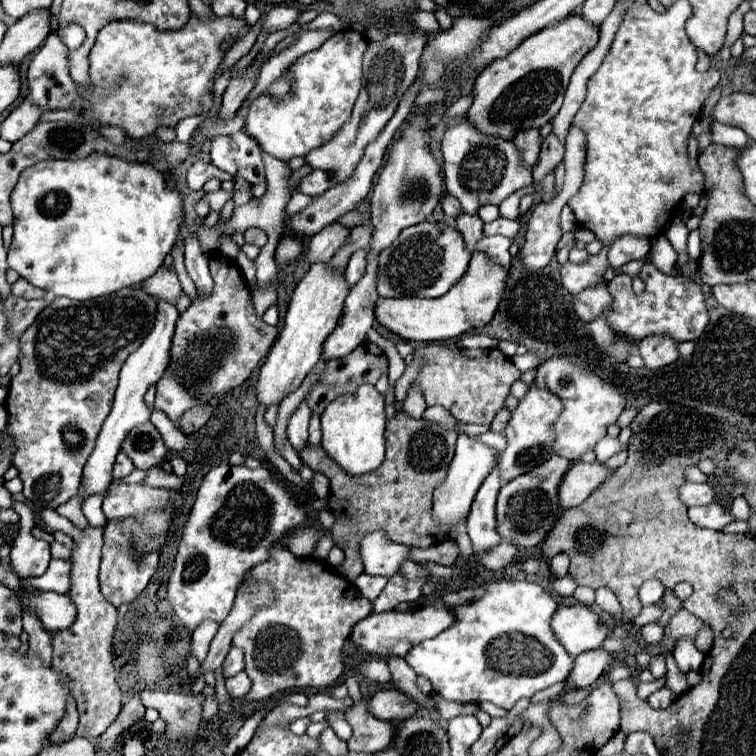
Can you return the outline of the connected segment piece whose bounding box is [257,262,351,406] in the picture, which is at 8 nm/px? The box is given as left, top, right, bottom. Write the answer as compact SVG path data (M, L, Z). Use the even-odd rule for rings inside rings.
M315 262L307 270L307 274L297 284L293 298L289 302L283 332L275 340L265 364L261 366L259 382L257 382L259 404L269 406L273 402L281 402L287 394L291 394L301 386L303 378L313 370L313 366L321 358L321 344L333 332L341 316L343 302L349 294L349 288L351 286L347 284L345 274L333 270L327 262Z

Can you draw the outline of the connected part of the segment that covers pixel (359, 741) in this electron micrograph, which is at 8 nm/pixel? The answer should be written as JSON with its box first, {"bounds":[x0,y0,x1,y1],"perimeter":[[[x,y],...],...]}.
{"bounds":[345,700,395,752],"perimeter":[[[361,700],[353,708],[345,712],[347,722],[353,728],[353,736],[347,742],[349,752],[379,752],[383,748],[389,748],[395,736],[395,728],[391,722],[375,720],[371,714],[365,710],[365,702]]]}

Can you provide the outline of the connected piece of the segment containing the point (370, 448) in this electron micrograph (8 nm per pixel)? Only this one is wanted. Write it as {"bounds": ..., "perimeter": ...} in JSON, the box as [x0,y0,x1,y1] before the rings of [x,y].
{"bounds":[321,384,385,476],"perimeter":[[[363,384],[351,396],[333,400],[321,416],[321,446],[327,456],[337,462],[349,476],[361,476],[377,470],[385,458],[385,402],[383,394],[371,384]]]}

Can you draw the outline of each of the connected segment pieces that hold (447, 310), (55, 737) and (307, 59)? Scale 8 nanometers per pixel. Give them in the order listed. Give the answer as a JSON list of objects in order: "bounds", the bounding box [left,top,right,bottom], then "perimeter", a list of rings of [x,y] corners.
[{"bounds":[375,252,507,342],"perimeter":[[[473,252],[471,262],[463,278],[439,298],[379,298],[375,304],[377,322],[389,332],[409,342],[441,342],[457,338],[473,328],[483,328],[495,314],[499,304],[499,292],[503,292],[503,280],[507,268],[493,266],[483,252]]]},{"bounds":[49,698,77,744],"perimeter":[[[69,698],[67,700],[67,708],[65,708],[65,716],[61,718],[61,722],[57,724],[57,728],[49,734],[49,740],[59,744],[63,740],[67,740],[71,734],[75,734],[77,728],[77,710],[75,710],[75,700]]]},{"bounds":[243,30,369,162],"perimeter":[[[357,30],[333,34],[321,48],[303,54],[289,66],[291,90],[283,96],[261,94],[251,100],[243,132],[253,136],[263,152],[289,162],[295,156],[307,156],[311,150],[327,144],[351,118],[353,104],[361,90],[363,54],[369,42]]]}]

